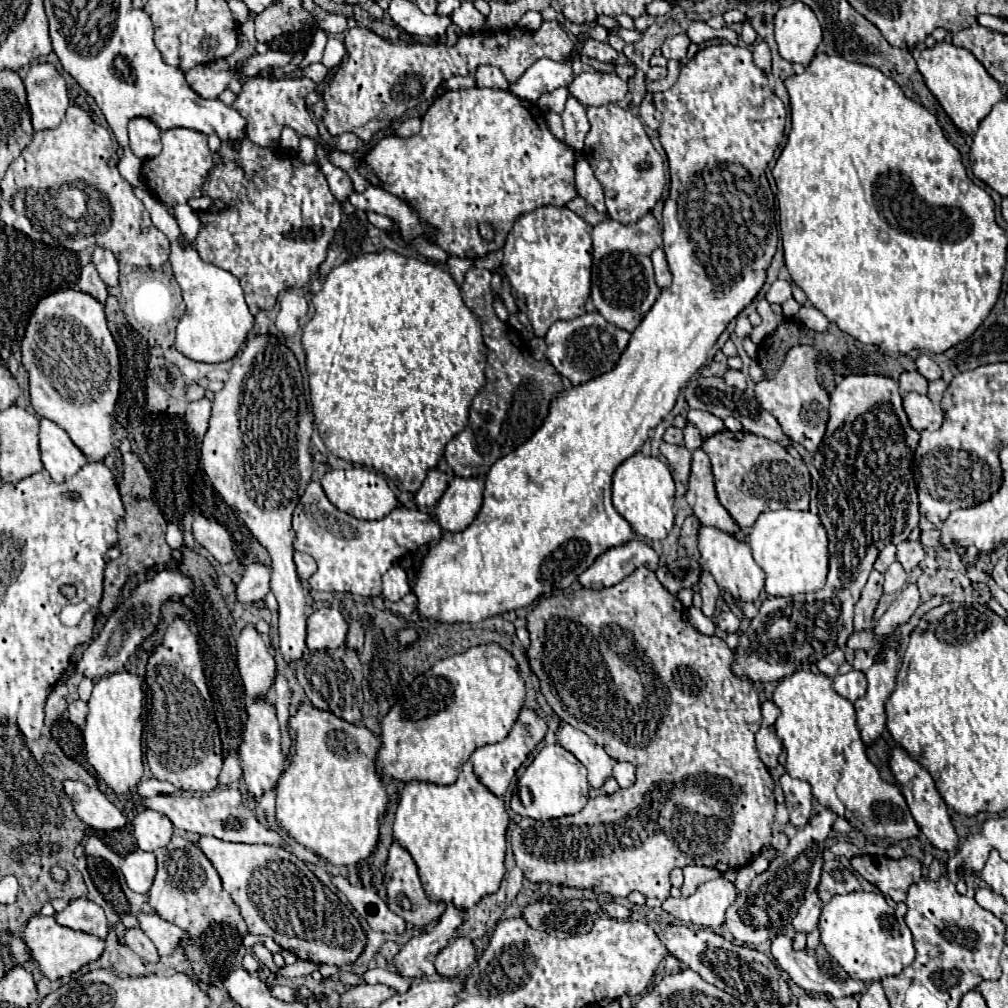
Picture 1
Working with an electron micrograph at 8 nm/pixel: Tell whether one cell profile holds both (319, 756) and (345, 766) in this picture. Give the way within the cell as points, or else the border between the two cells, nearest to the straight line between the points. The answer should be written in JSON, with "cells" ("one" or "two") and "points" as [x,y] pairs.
{"cells":"one","points":[[333,760]]}

